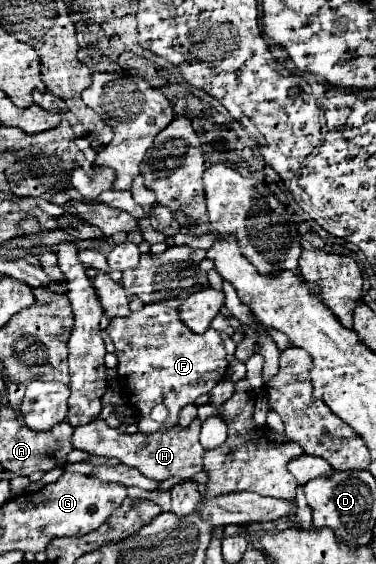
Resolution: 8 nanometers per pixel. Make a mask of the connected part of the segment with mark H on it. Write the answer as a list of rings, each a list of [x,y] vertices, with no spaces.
[[[196,417],[188,427],[176,425],[174,429],[164,429],[160,433],[142,434],[140,432],[134,435],[120,433],[112,427],[108,427],[102,419],[96,419],[88,425],[74,427],[72,435],[72,445],[76,449],[88,451],[92,455],[106,455],[106,457],[116,457],[120,463],[130,465],[144,473],[150,479],[156,481],[166,481],[170,477],[180,477],[180,479],[190,479],[198,471],[202,471],[202,455],[204,449],[198,441],[198,429],[202,421]]]

